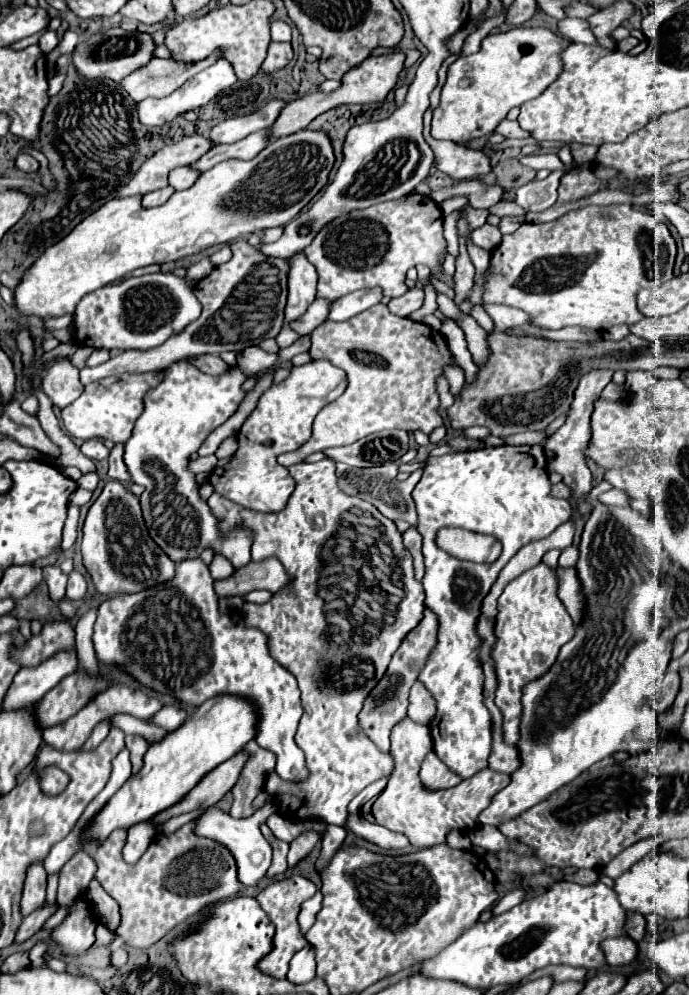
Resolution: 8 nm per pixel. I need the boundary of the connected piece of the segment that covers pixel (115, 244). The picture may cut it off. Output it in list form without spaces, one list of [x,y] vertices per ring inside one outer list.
[[[299,130],[297,134],[291,134],[291,136],[271,142],[253,160],[247,160],[247,162],[227,160],[213,166],[211,170],[207,170],[205,174],[201,174],[197,178],[197,184],[193,184],[187,190],[175,192],[165,204],[161,204],[157,208],[151,208],[151,210],[141,208],[141,198],[137,198],[137,196],[109,200],[99,210],[95,210],[91,216],[87,216],[83,222],[79,222],[79,226],[75,226],[63,240],[49,246],[33,262],[33,266],[27,268],[27,272],[23,274],[21,282],[15,288],[15,308],[21,318],[35,316],[39,320],[73,314],[77,302],[85,294],[89,294],[97,288],[103,288],[107,284],[113,284],[119,278],[127,278],[133,270],[141,268],[141,266],[175,262],[179,258],[197,254],[215,244],[233,242],[237,238],[249,236],[259,230],[273,228],[273,226],[285,226],[327,184],[327,176],[333,168],[333,162],[335,162],[333,148],[331,148],[329,138],[323,132]]]

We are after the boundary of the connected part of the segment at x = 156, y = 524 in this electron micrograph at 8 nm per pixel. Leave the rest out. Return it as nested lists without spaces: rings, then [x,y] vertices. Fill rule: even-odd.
[[[187,360],[171,364],[161,376],[163,380],[145,394],[145,410],[137,418],[131,438],[125,442],[127,470],[133,482],[145,486],[141,508],[149,534],[175,562],[199,556],[203,548],[211,544],[215,552],[227,556],[233,568],[241,568],[251,562],[251,536],[245,530],[235,530],[227,538],[219,536],[215,516],[207,502],[199,498],[199,488],[193,482],[193,474],[187,470],[187,462],[203,440],[239,408],[245,398],[243,382],[247,376],[239,364],[229,366],[225,374],[211,376],[197,370]]]

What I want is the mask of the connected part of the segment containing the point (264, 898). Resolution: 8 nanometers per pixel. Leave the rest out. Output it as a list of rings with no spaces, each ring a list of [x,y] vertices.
[[[293,874],[289,878],[283,878],[279,882],[269,884],[265,890],[259,892],[257,902],[259,906],[265,910],[265,914],[269,916],[269,920],[275,924],[275,936],[273,936],[273,950],[261,958],[261,962],[257,964],[257,968],[263,974],[275,976],[275,978],[285,978],[287,970],[289,970],[289,960],[295,956],[295,953],[303,949],[307,944],[307,940],[301,936],[299,926],[297,926],[297,914],[301,904],[311,898],[317,892],[317,884],[311,882],[309,878],[301,876],[301,874]]]

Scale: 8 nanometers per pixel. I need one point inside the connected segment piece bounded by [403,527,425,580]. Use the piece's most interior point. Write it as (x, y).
(412, 539)

